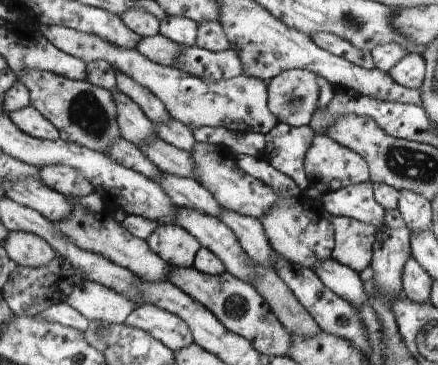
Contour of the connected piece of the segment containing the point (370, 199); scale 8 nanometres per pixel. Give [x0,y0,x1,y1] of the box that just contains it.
[322,181,386,227]

